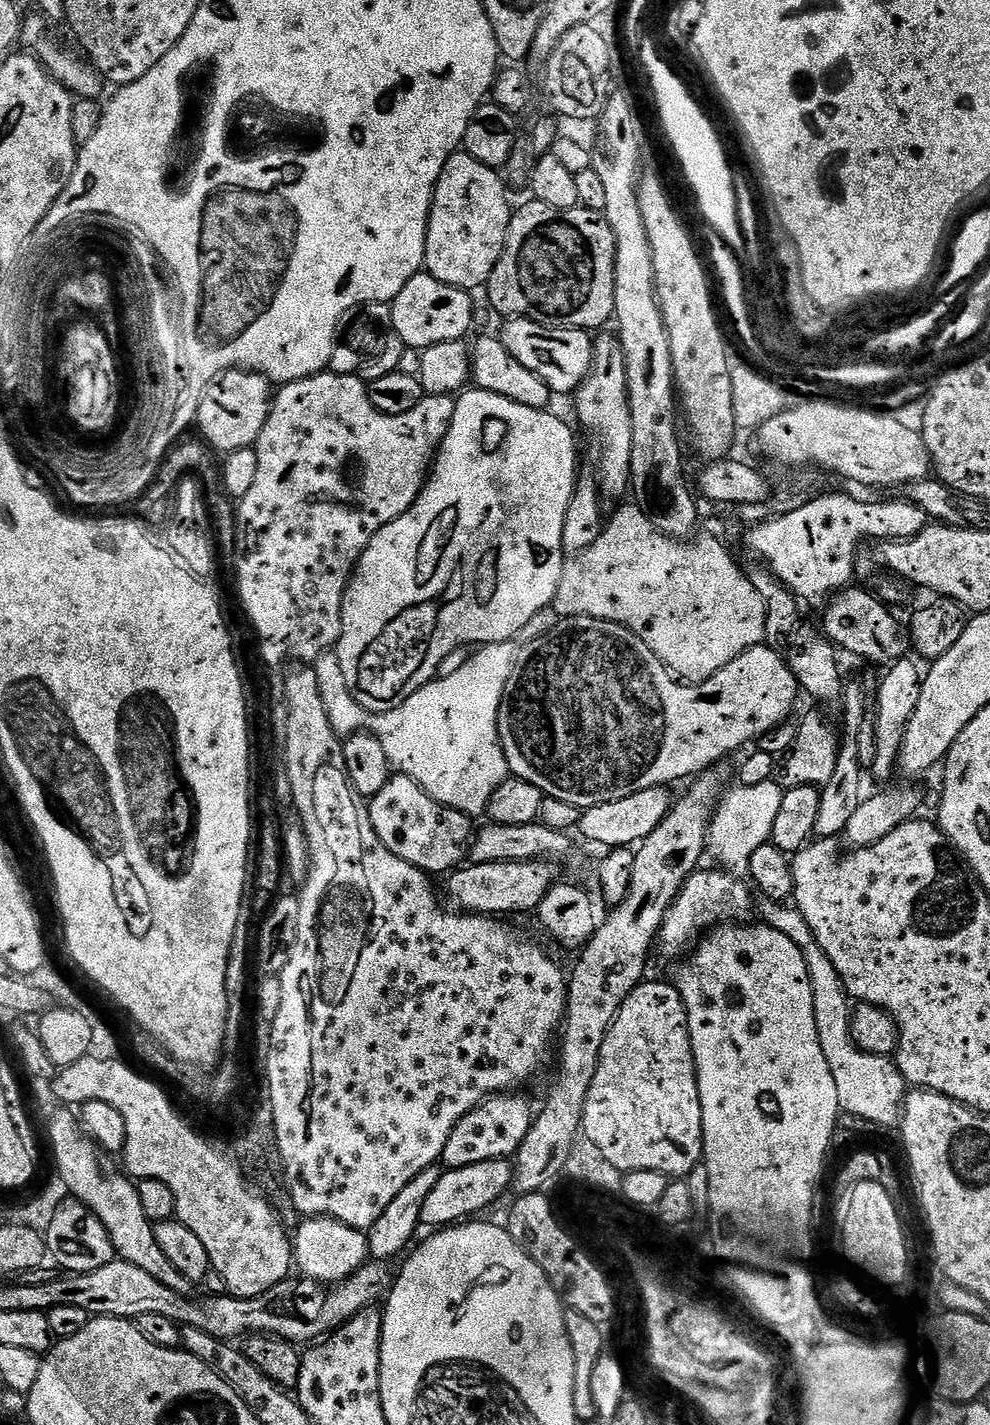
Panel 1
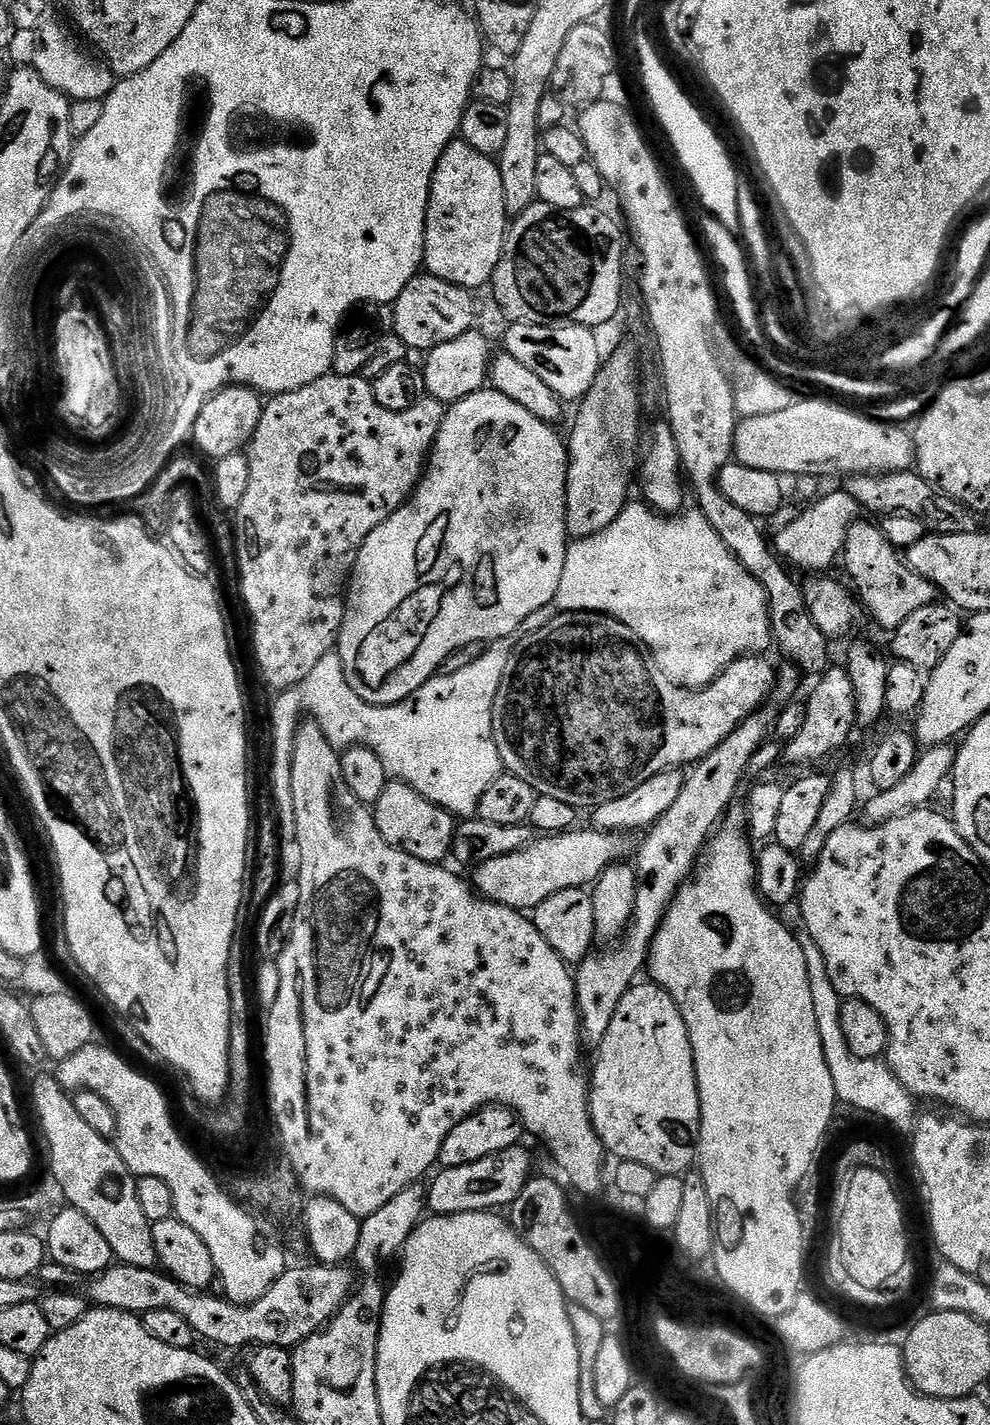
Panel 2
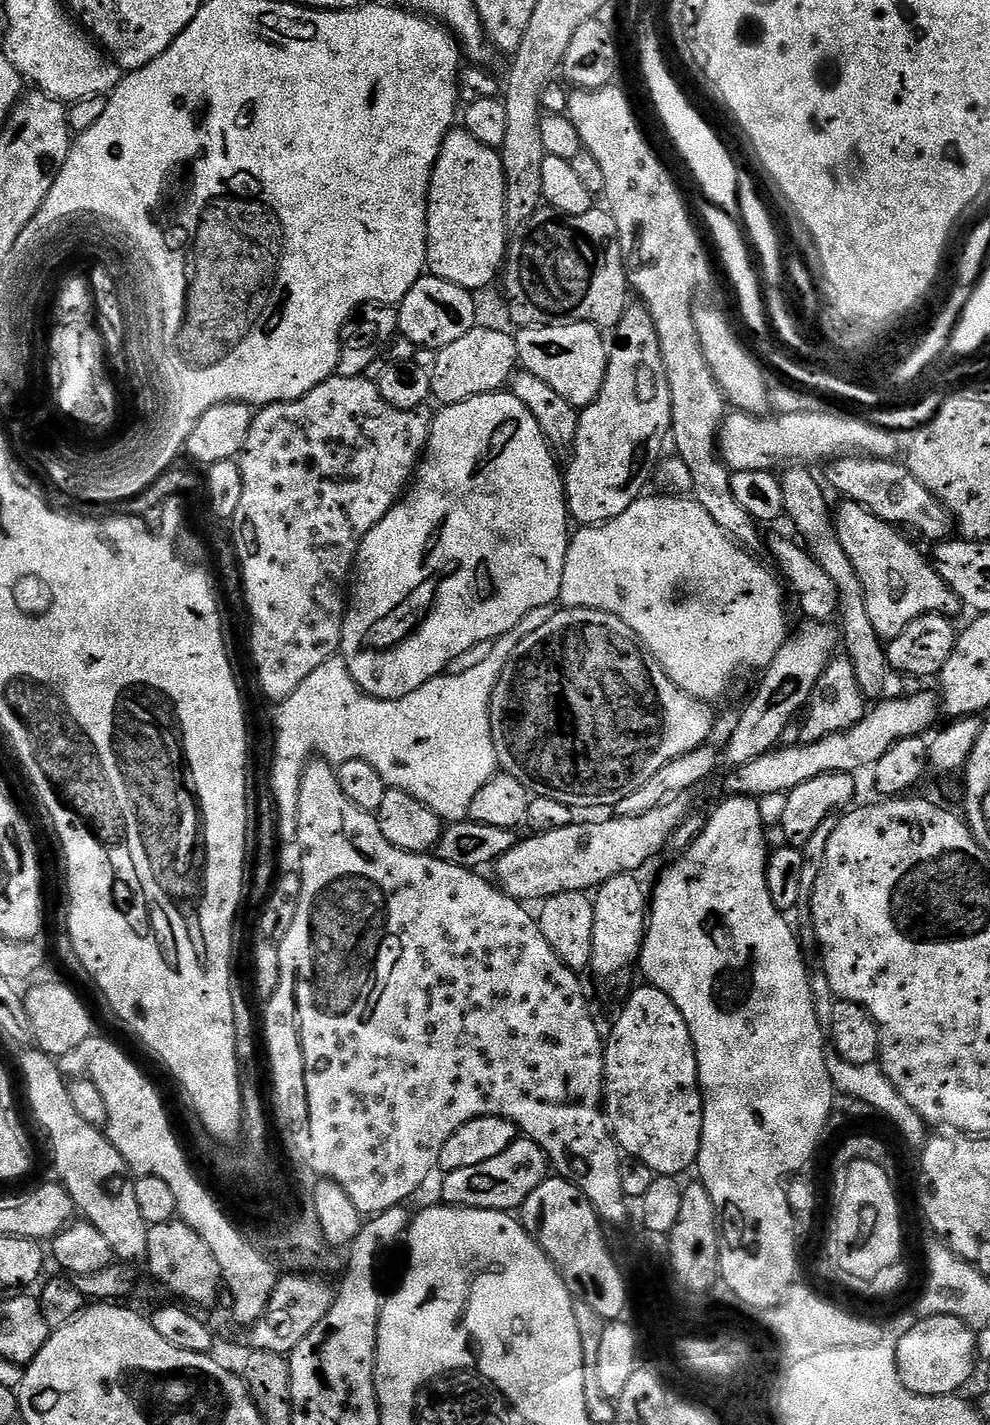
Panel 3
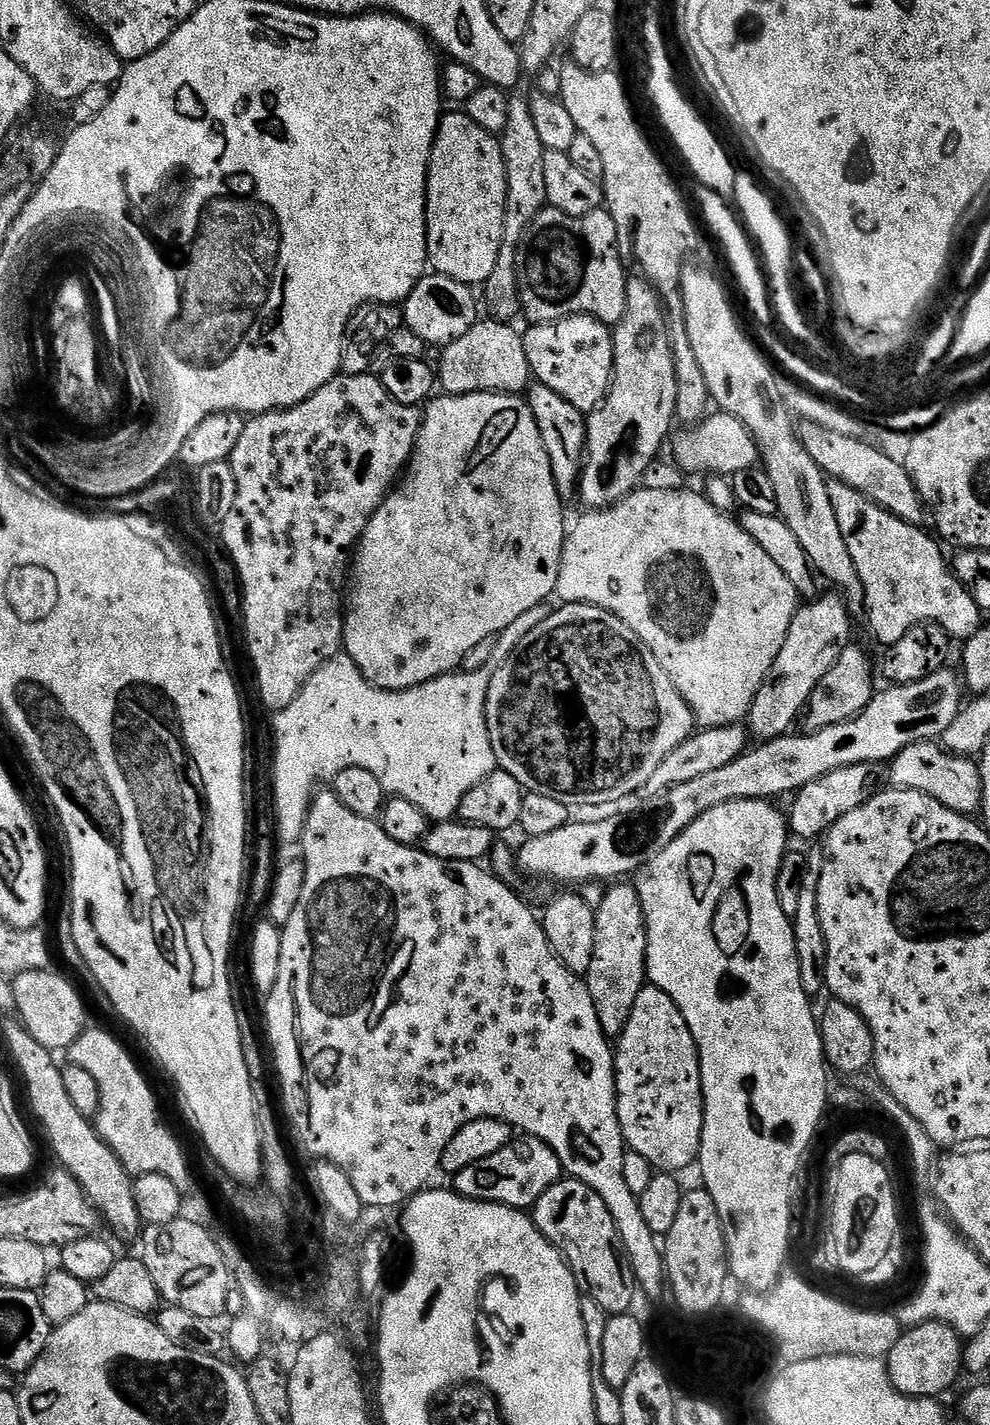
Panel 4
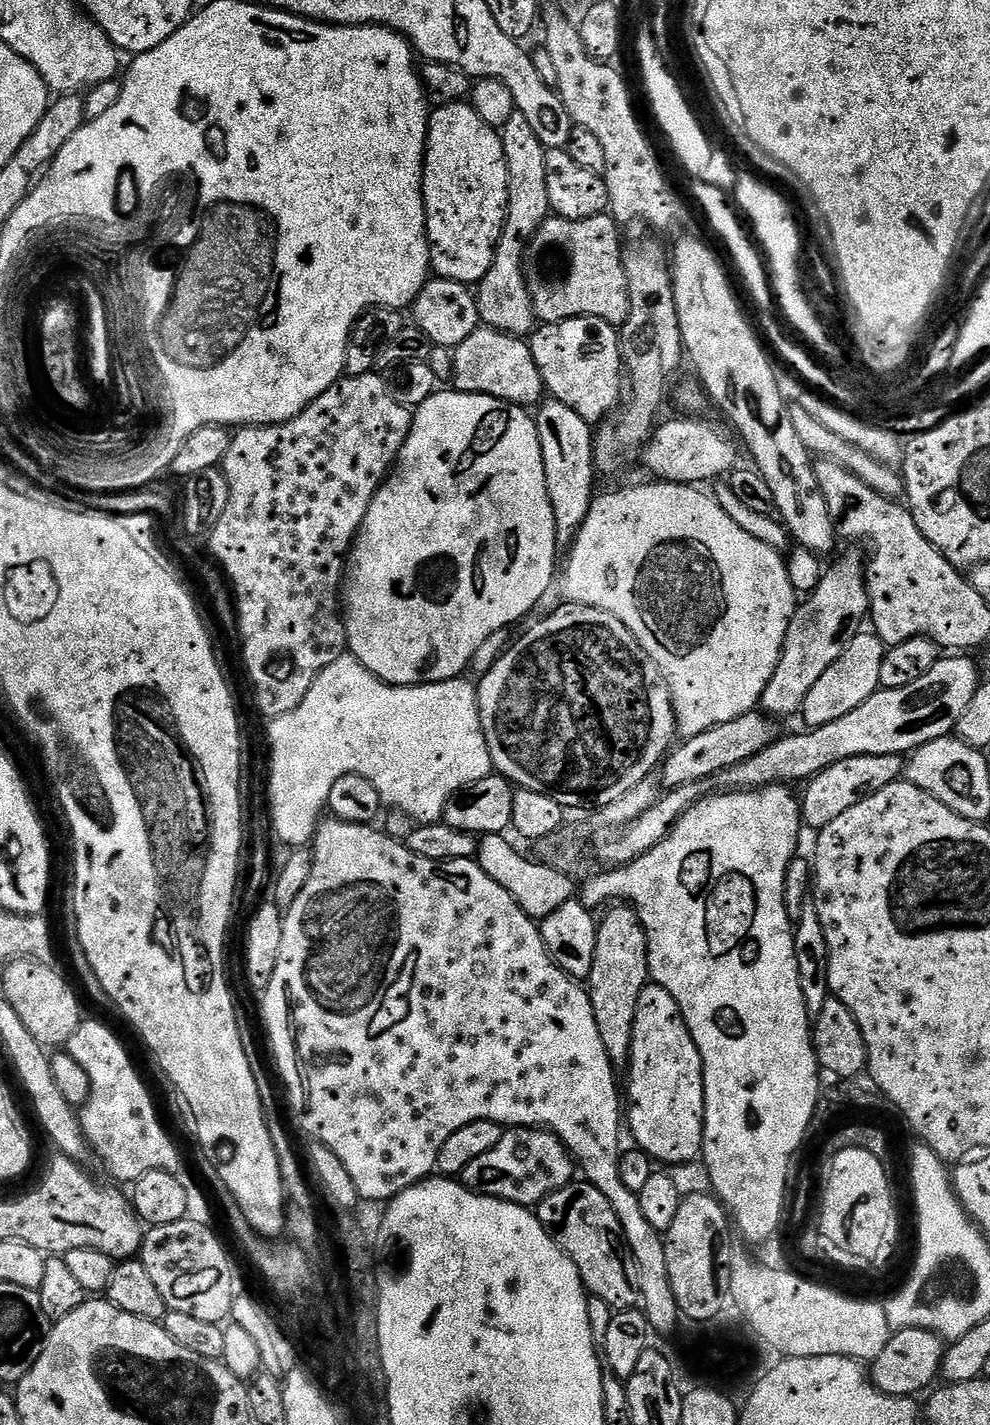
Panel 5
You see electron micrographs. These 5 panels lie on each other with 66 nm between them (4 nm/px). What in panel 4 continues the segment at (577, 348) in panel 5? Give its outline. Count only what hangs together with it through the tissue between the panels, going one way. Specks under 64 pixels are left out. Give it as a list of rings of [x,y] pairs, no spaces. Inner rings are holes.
[[[568,316],[564,320],[532,324],[529,329],[523,333],[523,338],[533,377],[562,394],[570,406],[578,406],[582,413],[597,408],[612,384],[612,328],[593,316]]]

